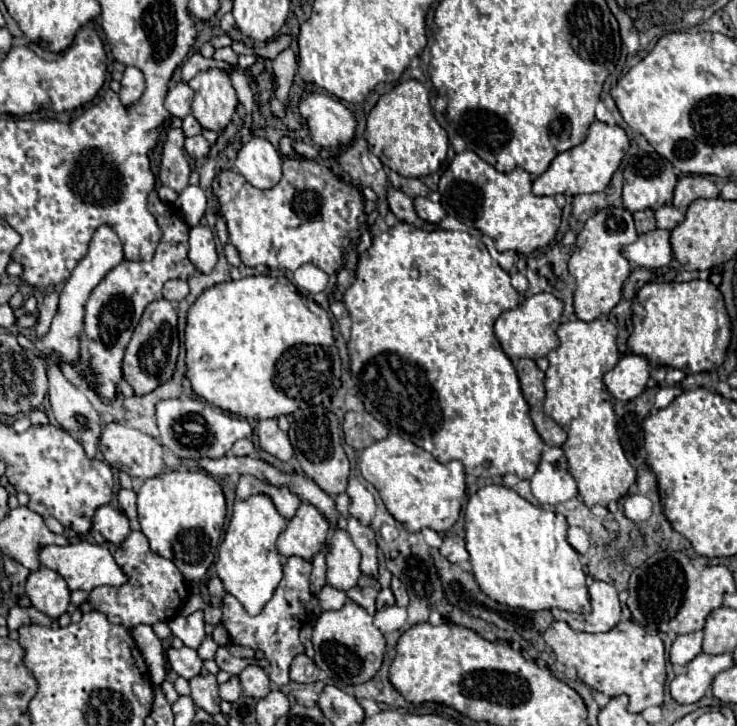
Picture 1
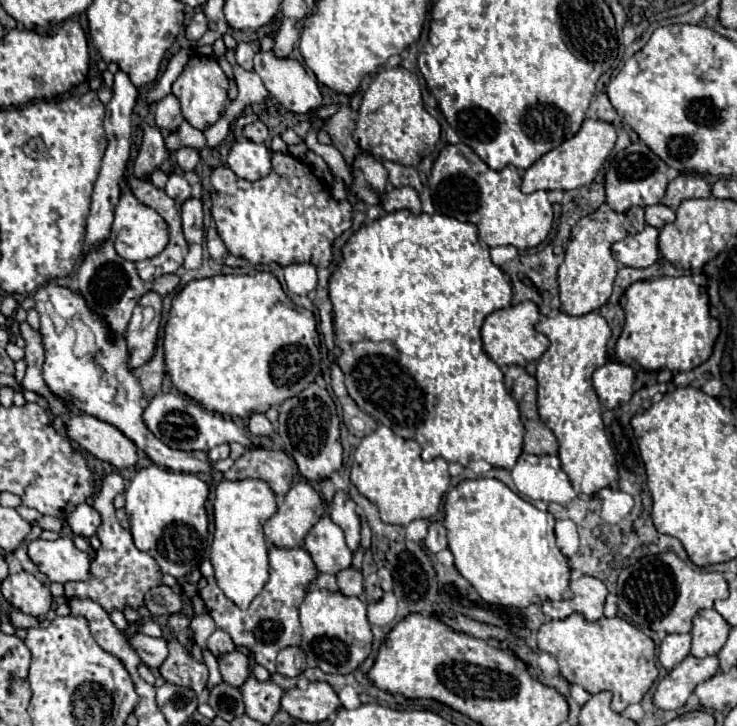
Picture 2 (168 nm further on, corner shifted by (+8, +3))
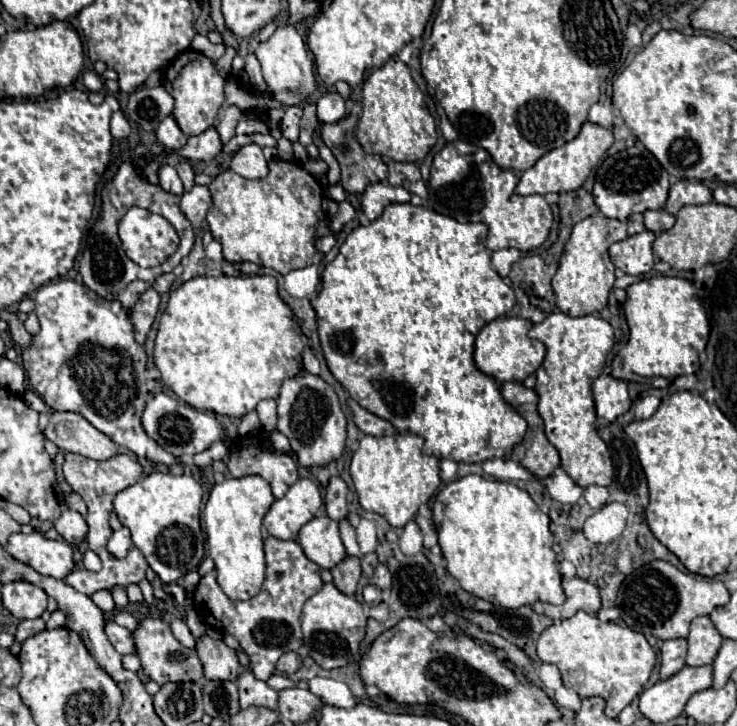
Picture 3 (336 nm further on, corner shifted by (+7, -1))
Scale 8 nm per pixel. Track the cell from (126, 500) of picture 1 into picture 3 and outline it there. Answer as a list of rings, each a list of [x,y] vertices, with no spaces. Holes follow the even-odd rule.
[[[123,526],[121,530],[113,532],[107,548],[109,548],[109,552],[111,552],[115,558],[125,558],[127,552],[129,552],[129,548],[131,548],[131,534],[129,534],[129,530]]]

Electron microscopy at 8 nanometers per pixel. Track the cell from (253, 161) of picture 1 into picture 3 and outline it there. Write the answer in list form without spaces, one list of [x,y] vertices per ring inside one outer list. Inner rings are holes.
[[[247,144],[233,154],[231,170],[243,178],[265,178],[269,174],[263,150],[255,144]]]

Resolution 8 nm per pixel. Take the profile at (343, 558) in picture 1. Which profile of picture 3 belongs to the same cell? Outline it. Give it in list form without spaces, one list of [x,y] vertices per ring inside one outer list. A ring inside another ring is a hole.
[[[317,516],[307,522],[299,532],[299,544],[305,556],[319,568],[331,570],[347,556],[339,536],[339,524],[329,520],[329,516]]]

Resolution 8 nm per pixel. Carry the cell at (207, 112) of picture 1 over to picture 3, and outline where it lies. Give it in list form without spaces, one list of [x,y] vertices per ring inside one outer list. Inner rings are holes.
[[[187,48],[181,52],[171,64],[169,70],[165,72],[165,84],[171,84],[171,96],[175,98],[175,108],[173,108],[173,118],[179,124],[179,128],[187,136],[195,136],[205,132],[207,128],[213,128],[217,120],[217,112],[225,102],[225,78],[217,72],[215,64],[201,52]]]

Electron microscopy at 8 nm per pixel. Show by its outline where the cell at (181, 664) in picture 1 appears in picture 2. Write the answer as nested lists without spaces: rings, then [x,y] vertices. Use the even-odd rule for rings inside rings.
[[[136,632],[128,638],[128,644],[138,654],[138,658],[150,668],[158,668],[168,656],[168,646],[164,638],[150,638],[142,632]]]

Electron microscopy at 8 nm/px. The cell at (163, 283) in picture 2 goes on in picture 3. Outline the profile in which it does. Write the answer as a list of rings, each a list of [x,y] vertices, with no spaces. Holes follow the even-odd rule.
[[[161,274],[161,276],[155,280],[153,288],[155,288],[159,294],[165,294],[165,292],[171,288],[173,282],[175,282],[175,274]]]

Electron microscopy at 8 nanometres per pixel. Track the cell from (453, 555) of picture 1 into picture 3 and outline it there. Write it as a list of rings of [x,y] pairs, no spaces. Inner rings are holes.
[[[417,516],[415,522],[419,524],[421,532],[423,532],[423,538],[425,538],[425,548],[433,548],[437,544],[437,528],[433,524],[431,518],[423,518],[423,516]]]

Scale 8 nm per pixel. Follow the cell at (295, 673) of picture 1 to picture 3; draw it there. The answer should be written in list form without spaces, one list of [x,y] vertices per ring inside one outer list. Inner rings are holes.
[[[285,652],[285,654],[281,656],[281,660],[277,662],[277,672],[291,676],[291,674],[295,674],[295,672],[299,670],[302,663],[303,659],[299,656],[299,654],[297,654],[297,652]]]

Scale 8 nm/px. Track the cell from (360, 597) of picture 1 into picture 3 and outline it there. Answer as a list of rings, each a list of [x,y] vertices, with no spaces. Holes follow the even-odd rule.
[[[347,556],[343,562],[339,562],[333,570],[333,584],[347,596],[353,596],[357,590],[357,582],[361,578],[361,566],[359,566],[359,558],[351,558]]]

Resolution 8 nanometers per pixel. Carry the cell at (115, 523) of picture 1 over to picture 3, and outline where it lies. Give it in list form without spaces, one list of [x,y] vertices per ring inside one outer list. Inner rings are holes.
[[[63,508],[63,514],[55,520],[55,530],[65,538],[65,542],[79,546],[85,540],[85,532],[89,532],[89,526],[85,524],[83,514],[71,508]]]

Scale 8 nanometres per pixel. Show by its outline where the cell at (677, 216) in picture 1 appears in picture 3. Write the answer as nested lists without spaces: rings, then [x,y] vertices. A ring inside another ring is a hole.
[[[647,210],[643,216],[645,216],[645,228],[655,234],[669,230],[675,224],[675,216],[671,216],[665,210]]]

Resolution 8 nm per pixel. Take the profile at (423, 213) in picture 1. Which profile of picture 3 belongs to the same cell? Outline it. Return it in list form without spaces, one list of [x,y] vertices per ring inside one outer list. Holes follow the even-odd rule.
[[[369,184],[369,188],[365,188],[363,192],[363,214],[369,218],[369,220],[375,220],[381,216],[383,208],[387,204],[405,204],[405,202],[411,202],[411,194],[401,188],[401,186],[391,186],[391,184]]]

